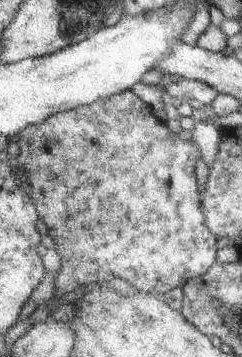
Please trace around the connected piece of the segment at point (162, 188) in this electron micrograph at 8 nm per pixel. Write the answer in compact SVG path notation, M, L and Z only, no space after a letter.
M125 91L115 95L110 99L100 100L97 103L85 105L72 111L60 112L53 115L47 122L38 125L31 125L25 131L20 132L16 139L21 154L17 158L20 168L24 169L29 184L31 186L31 196L38 205L38 213L40 218L48 225L49 234L53 236L56 242L56 250L62 257L62 269L56 278L57 298L50 303L42 304L36 307L34 312L29 316L29 322L32 326L37 323L45 322L49 319L49 314L59 307L59 298L89 286L89 284L105 284L107 280L113 280L113 276L121 276L125 280L129 280L133 286L143 293L149 293L156 296L162 296L165 292L171 292L175 288L182 288L194 278L209 272L214 264L217 263L217 252L219 252L219 244L217 244L218 236L210 229L207 222L204 201L201 197L201 190L197 184L197 166L203 158L201 148L193 142L192 139L185 140L181 138L179 133L173 132L166 121L162 121L154 113L153 107L149 106L138 94L133 91Z

